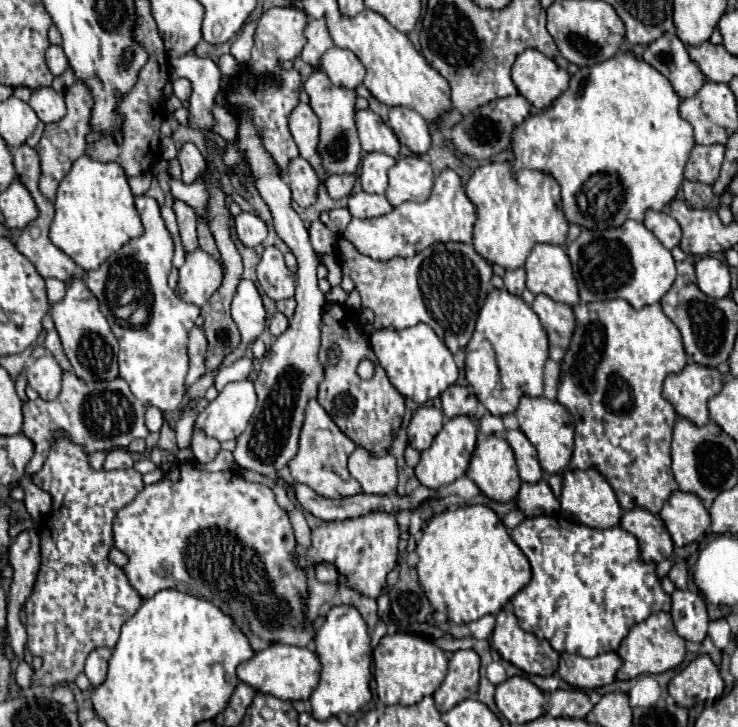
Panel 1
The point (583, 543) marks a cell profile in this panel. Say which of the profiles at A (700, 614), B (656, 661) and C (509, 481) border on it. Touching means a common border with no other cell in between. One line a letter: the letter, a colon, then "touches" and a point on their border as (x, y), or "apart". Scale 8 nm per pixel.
A: touches (671, 603)
B: touches (638, 623)
C: apart

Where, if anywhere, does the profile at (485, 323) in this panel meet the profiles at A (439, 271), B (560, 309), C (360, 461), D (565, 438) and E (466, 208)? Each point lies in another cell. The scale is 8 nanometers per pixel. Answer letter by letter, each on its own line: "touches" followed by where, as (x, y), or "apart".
A: touches (476, 319)
B: touches (543, 329)
C: apart
D: touches (527, 395)
E: apart

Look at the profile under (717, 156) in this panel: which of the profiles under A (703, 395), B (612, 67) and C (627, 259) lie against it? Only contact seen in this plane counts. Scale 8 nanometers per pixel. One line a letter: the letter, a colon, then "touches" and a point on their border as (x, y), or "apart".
A: apart
B: touches (687, 160)
C: apart

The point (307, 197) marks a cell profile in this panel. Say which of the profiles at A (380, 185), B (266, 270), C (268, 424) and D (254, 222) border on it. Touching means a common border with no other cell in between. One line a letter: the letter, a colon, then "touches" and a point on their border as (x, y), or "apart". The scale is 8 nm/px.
A: apart
B: apart
C: touches (289, 188)
D: apart

